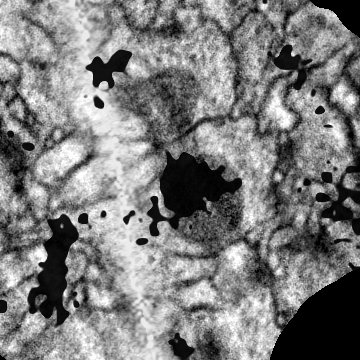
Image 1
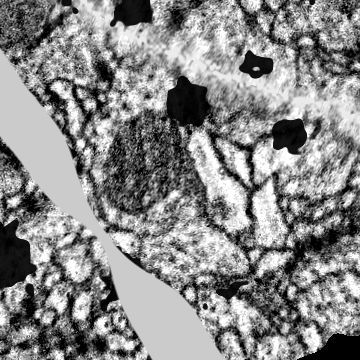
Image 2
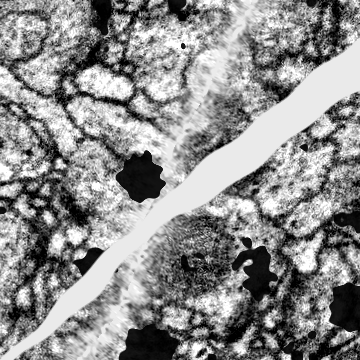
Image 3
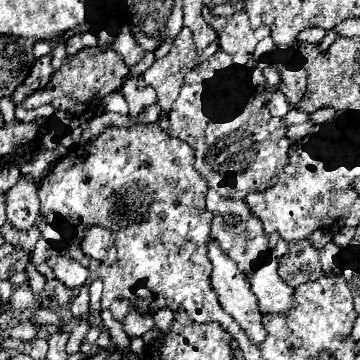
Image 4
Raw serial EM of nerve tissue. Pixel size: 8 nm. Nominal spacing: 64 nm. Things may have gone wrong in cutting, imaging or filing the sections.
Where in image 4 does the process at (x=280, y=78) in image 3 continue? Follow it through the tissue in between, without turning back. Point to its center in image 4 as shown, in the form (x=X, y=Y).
(x=294, y=85)

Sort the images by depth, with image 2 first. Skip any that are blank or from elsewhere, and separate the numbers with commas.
2, 1, 3, 4

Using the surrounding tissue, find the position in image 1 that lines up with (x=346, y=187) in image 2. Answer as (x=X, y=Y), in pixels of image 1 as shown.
(x=15, y=87)

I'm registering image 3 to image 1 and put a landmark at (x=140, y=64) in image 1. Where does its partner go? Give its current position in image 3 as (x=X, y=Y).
(x=232, y=86)

